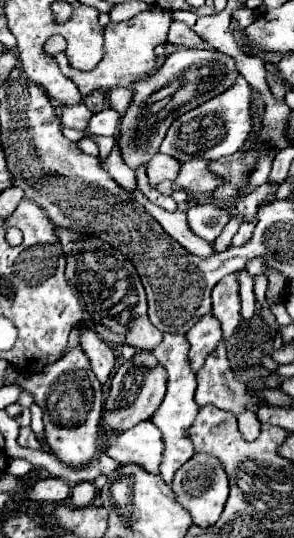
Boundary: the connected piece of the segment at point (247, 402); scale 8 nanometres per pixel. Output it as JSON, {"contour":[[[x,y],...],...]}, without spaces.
{"contour":[[[224,346],[216,348],[209,354],[196,378],[198,378],[198,388],[194,398],[200,406],[214,404],[216,408],[230,410],[234,414],[240,414],[244,408],[252,410],[258,408],[246,394],[246,384],[234,378]]]}

